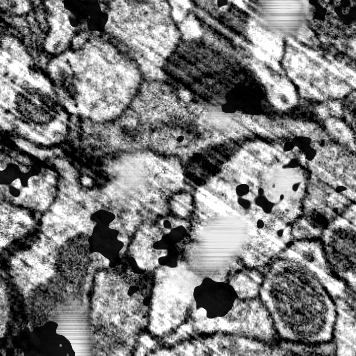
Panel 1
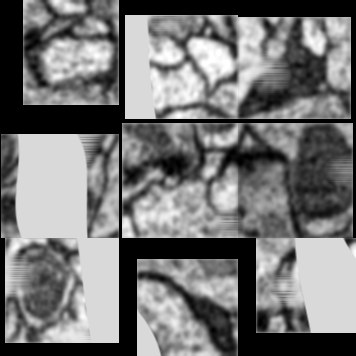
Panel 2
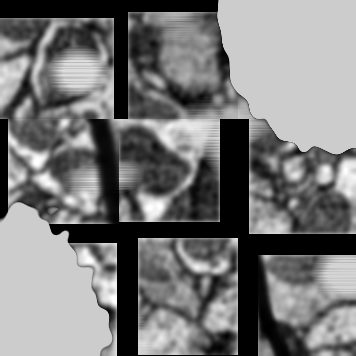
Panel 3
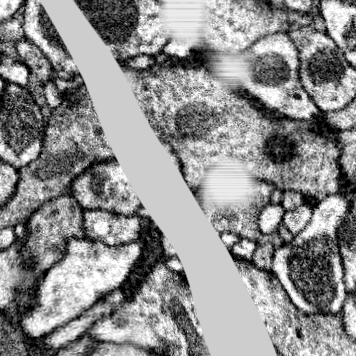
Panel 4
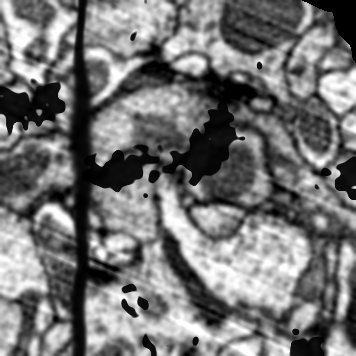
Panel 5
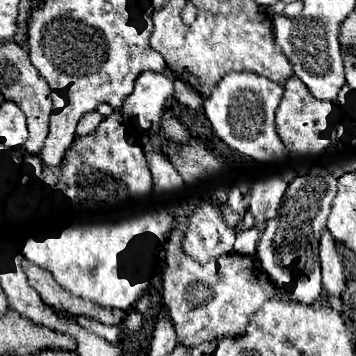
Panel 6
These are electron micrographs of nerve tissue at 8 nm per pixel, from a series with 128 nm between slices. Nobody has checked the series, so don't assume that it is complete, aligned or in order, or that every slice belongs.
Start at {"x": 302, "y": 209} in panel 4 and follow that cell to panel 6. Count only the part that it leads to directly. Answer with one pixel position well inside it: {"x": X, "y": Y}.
{"x": 267, "y": 194}

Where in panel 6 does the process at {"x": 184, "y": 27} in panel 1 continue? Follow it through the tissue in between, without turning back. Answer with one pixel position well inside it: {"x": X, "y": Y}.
{"x": 78, "y": 241}

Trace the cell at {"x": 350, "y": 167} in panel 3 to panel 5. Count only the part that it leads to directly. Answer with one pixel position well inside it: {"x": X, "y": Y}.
{"x": 314, "y": 133}

